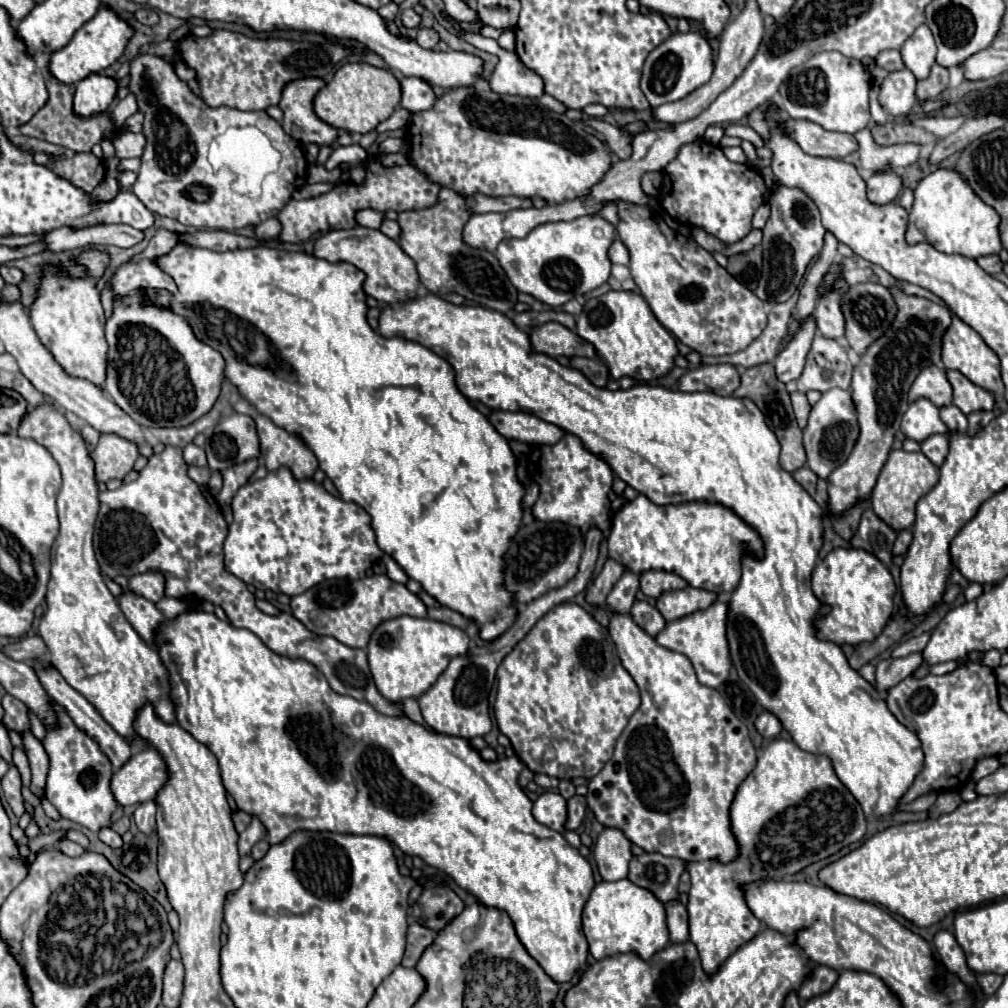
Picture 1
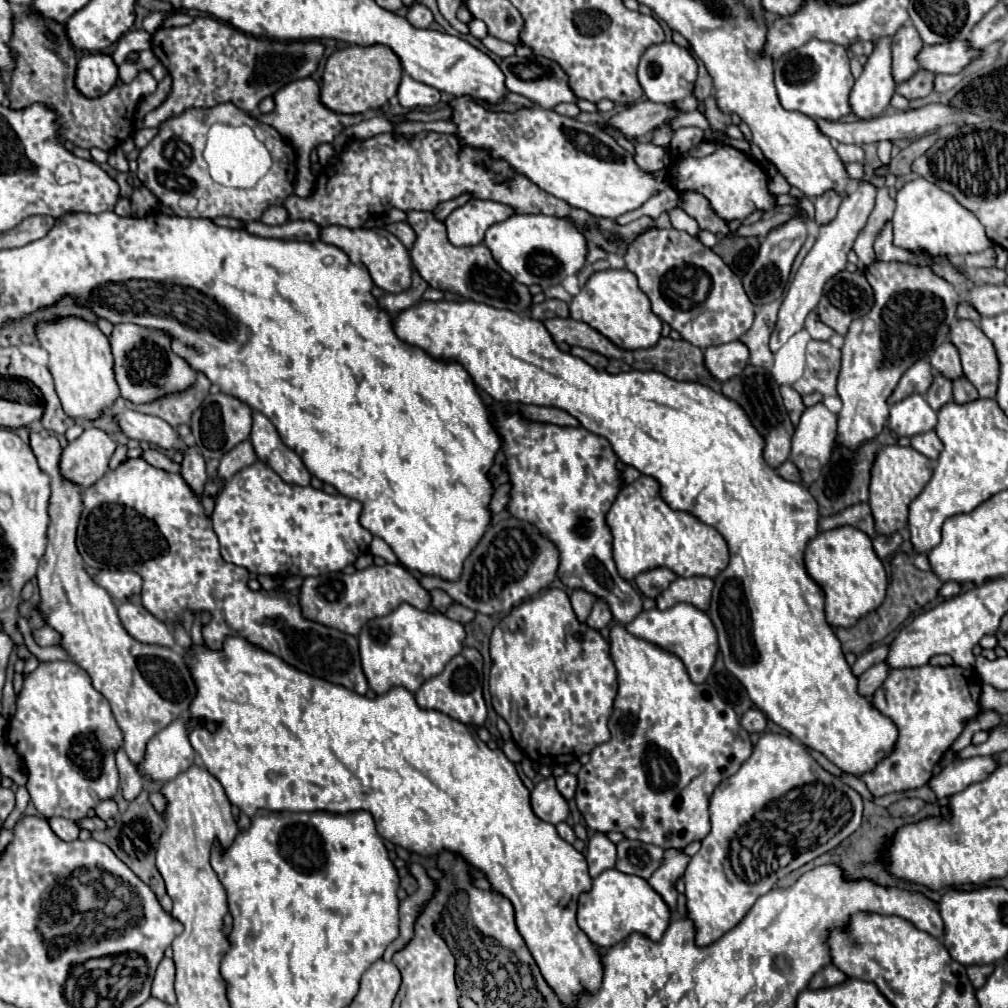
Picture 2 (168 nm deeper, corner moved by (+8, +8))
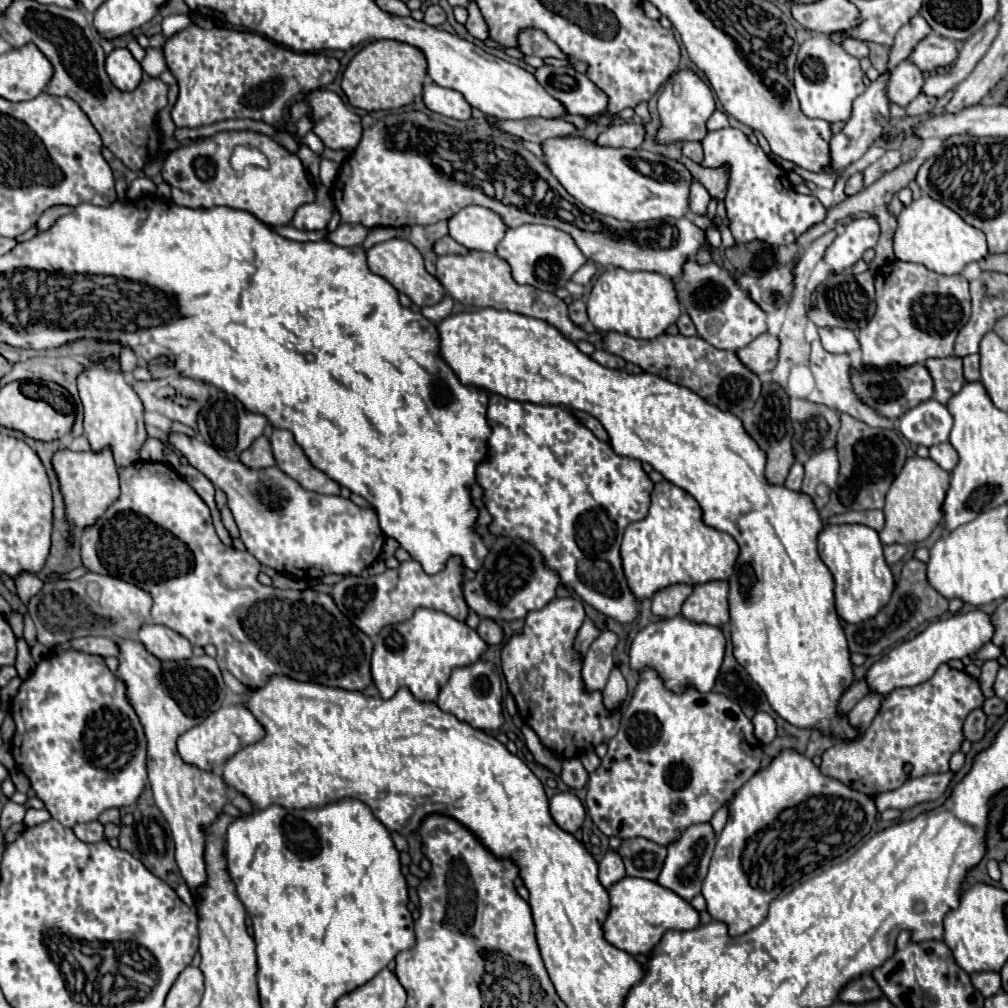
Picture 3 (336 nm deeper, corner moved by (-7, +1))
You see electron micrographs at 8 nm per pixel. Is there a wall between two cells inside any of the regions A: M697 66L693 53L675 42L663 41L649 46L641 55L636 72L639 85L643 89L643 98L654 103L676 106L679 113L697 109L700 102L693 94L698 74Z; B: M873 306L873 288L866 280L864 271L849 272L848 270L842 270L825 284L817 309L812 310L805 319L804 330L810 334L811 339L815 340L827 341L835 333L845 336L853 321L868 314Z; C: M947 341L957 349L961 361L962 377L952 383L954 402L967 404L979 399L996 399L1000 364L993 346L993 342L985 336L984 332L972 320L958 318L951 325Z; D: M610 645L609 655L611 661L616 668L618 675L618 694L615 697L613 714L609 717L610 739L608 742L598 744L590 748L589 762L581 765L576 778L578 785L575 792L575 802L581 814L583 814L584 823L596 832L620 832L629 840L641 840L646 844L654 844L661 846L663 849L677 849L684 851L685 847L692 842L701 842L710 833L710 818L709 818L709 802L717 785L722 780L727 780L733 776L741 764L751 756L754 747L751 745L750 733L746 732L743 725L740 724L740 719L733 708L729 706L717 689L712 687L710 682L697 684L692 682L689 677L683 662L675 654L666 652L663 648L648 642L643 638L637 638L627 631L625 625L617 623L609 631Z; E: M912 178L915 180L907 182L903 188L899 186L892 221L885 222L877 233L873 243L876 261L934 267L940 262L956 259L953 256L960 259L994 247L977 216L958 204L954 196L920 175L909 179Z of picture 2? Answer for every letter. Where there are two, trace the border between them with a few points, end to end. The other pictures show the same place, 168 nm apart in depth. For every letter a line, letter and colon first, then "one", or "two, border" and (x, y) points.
A: one
B: two, border (816, 310), (818, 317), (835, 332)
C: two, border (963, 375), (975, 388), (980, 398)
D: one
E: two, border (892, 221), (892, 241), (897, 246), (950, 258)

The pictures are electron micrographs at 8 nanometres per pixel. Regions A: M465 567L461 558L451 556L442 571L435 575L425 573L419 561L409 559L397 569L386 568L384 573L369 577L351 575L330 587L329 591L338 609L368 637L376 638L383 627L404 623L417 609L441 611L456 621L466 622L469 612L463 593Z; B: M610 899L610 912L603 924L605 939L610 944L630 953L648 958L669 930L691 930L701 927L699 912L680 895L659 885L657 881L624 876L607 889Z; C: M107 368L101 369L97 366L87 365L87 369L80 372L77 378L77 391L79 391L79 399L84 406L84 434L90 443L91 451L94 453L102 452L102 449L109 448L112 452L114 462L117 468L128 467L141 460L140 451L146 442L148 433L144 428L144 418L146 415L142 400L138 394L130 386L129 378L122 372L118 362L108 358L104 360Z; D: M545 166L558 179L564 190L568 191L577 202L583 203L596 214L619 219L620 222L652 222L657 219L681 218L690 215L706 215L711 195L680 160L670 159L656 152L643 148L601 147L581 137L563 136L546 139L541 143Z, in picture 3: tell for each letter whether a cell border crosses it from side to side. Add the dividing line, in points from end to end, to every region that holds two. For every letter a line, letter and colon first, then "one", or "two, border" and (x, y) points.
A: one
B: one
C: one
D: two, border (693, 180), (689, 190), (689, 210), (691, 214)

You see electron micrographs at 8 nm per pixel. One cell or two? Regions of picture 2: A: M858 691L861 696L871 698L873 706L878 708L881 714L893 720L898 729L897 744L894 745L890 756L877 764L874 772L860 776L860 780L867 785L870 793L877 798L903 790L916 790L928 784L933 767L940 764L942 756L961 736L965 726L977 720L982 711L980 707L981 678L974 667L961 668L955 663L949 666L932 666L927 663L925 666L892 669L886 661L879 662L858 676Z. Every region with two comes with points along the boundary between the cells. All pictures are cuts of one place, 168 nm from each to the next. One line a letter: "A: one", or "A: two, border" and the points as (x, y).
A: two, border (891, 668), (882, 683), (871, 698)

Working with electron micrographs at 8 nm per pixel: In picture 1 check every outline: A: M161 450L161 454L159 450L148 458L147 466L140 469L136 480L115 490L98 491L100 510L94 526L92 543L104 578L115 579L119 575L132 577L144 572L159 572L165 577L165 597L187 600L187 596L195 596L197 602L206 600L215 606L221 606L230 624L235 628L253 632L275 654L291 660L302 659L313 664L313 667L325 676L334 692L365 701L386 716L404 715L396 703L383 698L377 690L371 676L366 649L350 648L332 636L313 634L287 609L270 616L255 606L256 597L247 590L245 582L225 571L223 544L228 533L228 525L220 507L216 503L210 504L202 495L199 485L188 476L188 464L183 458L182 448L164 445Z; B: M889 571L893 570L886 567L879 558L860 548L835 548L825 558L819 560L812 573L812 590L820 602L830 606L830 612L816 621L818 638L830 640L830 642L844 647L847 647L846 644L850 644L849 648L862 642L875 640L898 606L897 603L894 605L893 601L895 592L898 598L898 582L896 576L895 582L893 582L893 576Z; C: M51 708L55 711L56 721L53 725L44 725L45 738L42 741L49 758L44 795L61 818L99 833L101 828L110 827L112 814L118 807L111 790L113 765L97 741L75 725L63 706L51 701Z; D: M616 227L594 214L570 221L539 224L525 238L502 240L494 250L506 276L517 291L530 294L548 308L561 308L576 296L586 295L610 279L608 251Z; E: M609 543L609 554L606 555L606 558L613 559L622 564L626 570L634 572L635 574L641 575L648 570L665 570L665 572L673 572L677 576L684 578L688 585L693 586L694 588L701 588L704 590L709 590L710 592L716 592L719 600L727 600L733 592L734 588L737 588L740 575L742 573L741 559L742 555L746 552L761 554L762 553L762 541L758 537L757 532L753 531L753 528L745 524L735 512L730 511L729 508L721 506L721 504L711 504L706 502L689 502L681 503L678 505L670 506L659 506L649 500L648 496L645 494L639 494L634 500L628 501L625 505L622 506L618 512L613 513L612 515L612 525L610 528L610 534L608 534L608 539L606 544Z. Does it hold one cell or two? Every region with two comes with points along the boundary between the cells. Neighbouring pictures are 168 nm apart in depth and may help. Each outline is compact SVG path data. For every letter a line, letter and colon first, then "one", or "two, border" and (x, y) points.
A: one
B: one
C: one
D: one
E: one

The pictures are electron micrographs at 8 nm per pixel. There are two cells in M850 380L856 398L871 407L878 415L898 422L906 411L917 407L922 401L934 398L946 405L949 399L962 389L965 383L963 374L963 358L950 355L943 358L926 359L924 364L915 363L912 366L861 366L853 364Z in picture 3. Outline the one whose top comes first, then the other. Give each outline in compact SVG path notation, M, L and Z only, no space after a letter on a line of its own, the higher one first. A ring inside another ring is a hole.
M952 354L949 357L926 359L924 366L932 376L933 398L946 405L965 383L963 358Z
M920 363L908 367L886 366L881 368L853 364L850 380L856 398L861 403L871 407L878 415L895 422L898 422L906 411L934 396L932 376L926 366Z

